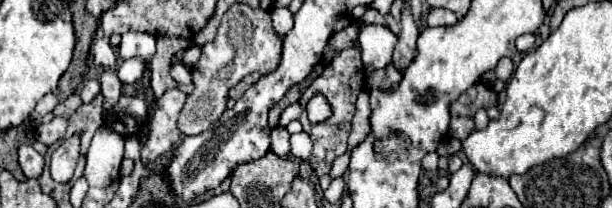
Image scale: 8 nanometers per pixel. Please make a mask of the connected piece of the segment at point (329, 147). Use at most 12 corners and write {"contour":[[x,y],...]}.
{"contour":[[356,47],[342,51],[304,91],[324,95],[332,115],[300,121],[314,141],[310,165],[330,173],[346,151],[354,103],[364,87]]}

